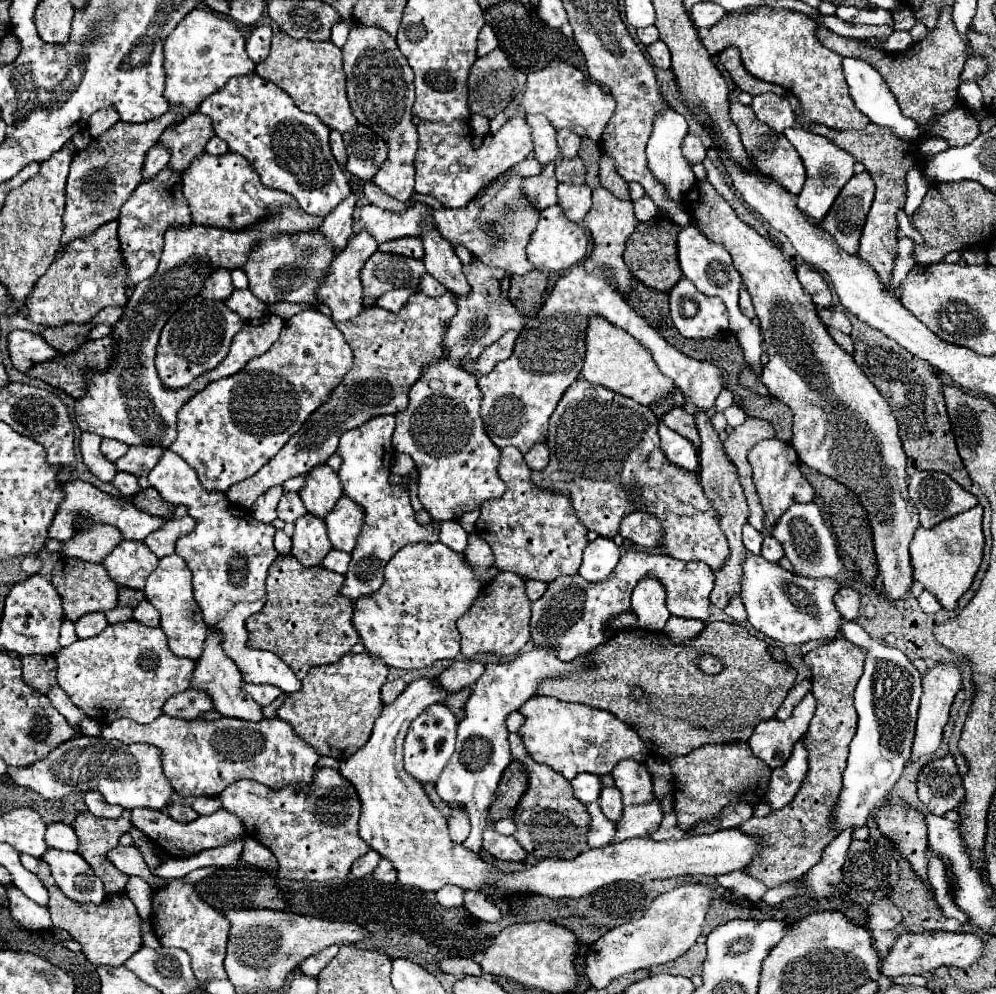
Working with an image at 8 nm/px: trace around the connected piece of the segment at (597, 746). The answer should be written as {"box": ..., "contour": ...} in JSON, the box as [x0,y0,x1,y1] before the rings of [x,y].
{"box":[518,696,648,780],"contour":[[[534,696],[520,708],[520,712],[526,716],[526,722],[518,734],[522,736],[528,754],[538,764],[546,764],[560,772],[566,780],[572,780],[582,772],[596,776],[610,774],[624,758],[636,762],[646,762],[648,758],[648,750],[638,732],[606,710],[590,708],[586,704],[570,704],[550,696]]]}

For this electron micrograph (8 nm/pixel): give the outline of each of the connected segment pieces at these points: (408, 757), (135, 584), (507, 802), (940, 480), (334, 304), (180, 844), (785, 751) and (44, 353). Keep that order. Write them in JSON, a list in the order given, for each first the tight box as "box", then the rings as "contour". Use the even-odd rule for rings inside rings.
[{"box":[404,702,458,784],"contour":[[[442,702],[428,706],[408,728],[406,740],[404,740],[404,768],[406,772],[418,780],[420,784],[436,784],[438,774],[446,768],[446,762],[454,754],[454,742],[456,742],[456,728],[458,720],[446,708]]]},{"box":[102,540,158,590],"contour":[[[122,540],[102,564],[116,584],[142,590],[146,578],[156,570],[158,558],[144,542]]]},{"box":[490,760,528,820],"contour":[[[512,760],[510,766],[504,770],[500,786],[496,790],[496,800],[490,806],[490,820],[502,820],[512,818],[514,808],[520,802],[520,796],[526,792],[528,786],[528,774],[520,760]]]},{"box":[908,470,978,528],"contour":[[[916,470],[908,478],[908,494],[920,512],[920,526],[924,528],[932,528],[978,504],[974,494],[964,490],[948,474],[934,470]]]},{"box":[316,230,378,322],"contour":[[[362,230],[356,236],[352,236],[348,240],[346,248],[340,254],[336,254],[336,258],[332,260],[330,270],[324,276],[324,282],[316,290],[316,300],[326,304],[332,310],[332,320],[334,322],[354,318],[362,310],[362,280],[360,280],[360,270],[362,270],[366,260],[376,250],[378,250],[378,242],[374,242],[374,238],[370,238],[370,234],[366,234],[366,230]]]},{"box":[132,808,246,858],"contour":[[[134,808],[132,810],[132,824],[146,838],[150,838],[158,848],[166,850],[174,858],[190,858],[190,856],[206,850],[206,848],[222,846],[222,844],[246,834],[240,818],[234,816],[232,812],[224,810],[224,808],[220,808],[218,812],[214,812],[210,816],[200,816],[198,820],[188,822],[188,824],[180,824],[180,822],[172,820],[164,810],[160,812],[160,810],[150,810],[150,808]]]},{"box":[748,692,816,768],"contour":[[[808,692],[788,720],[778,722],[772,718],[758,724],[748,740],[754,756],[764,760],[770,768],[782,766],[790,758],[794,744],[806,734],[814,708],[816,700],[812,692]]]},{"box":[8,330,62,372],"contour":[[[16,330],[10,334],[8,350],[10,350],[12,364],[20,372],[30,370],[34,364],[48,362],[62,356],[58,350],[52,350],[52,346],[40,334],[22,332],[22,330]]]}]

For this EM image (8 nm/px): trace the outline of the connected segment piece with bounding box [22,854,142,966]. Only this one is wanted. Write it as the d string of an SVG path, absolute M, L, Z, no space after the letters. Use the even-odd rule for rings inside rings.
M22 854L22 864L26 870L34 872L40 878L40 882L46 886L46 890L50 892L48 910L52 916L52 926L66 930L76 942L80 942L84 956L92 964L96 964L96 966L122 966L142 946L142 932L140 932L142 920L138 920L136 906L132 904L132 900L124 892L106 896L106 900L98 906L94 906L92 902L88 902L88 904L70 902L70 898L66 898L62 894L62 890L56 886L54 878L50 874L50 868L46 866L46 862L42 858L30 858L30 856Z

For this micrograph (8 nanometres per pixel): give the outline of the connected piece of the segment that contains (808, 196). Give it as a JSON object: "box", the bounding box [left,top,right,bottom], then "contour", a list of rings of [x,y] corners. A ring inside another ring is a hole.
{"box":[784,126,854,220],"contour":[[[792,126],[792,128],[786,128],[784,130],[784,136],[790,140],[790,144],[798,150],[802,162],[804,162],[804,168],[806,168],[806,184],[802,188],[802,192],[798,194],[796,202],[798,202],[798,208],[814,218],[814,220],[822,220],[826,216],[826,212],[830,210],[832,202],[836,200],[838,192],[844,188],[844,184],[854,176],[852,168],[854,168],[854,156],[848,154],[846,150],[842,150],[840,146],[836,146],[834,142],[828,142],[828,138],[824,136],[818,136],[814,132],[808,132],[804,128],[798,128],[798,126]]]}

